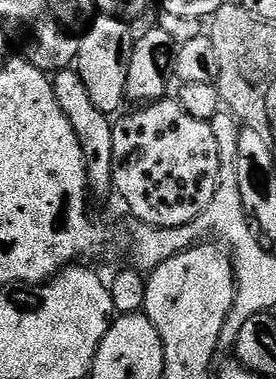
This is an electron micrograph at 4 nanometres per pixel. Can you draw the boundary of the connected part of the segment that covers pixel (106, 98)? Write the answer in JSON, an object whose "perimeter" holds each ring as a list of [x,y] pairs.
{"perimeter":[[[108,16],[94,17],[85,33],[81,35],[79,52],[77,53],[75,69],[78,76],[83,80],[83,84],[87,84],[87,92],[91,95],[91,101],[95,103],[95,108],[99,108],[99,112],[110,116],[116,115],[122,109],[120,106],[126,105],[127,102],[125,97],[127,92],[127,68],[129,67],[129,54],[133,50],[135,41],[134,35],[129,35],[129,26],[130,23],[125,20],[118,20]]]}

